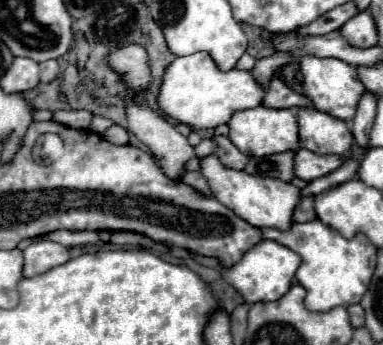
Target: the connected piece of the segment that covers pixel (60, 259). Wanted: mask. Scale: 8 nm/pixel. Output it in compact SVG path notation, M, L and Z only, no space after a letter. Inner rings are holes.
M49 240L31 244L29 248L23 250L23 254L25 254L23 276L27 276L27 278L43 274L69 260L69 250L57 242L49 242Z

